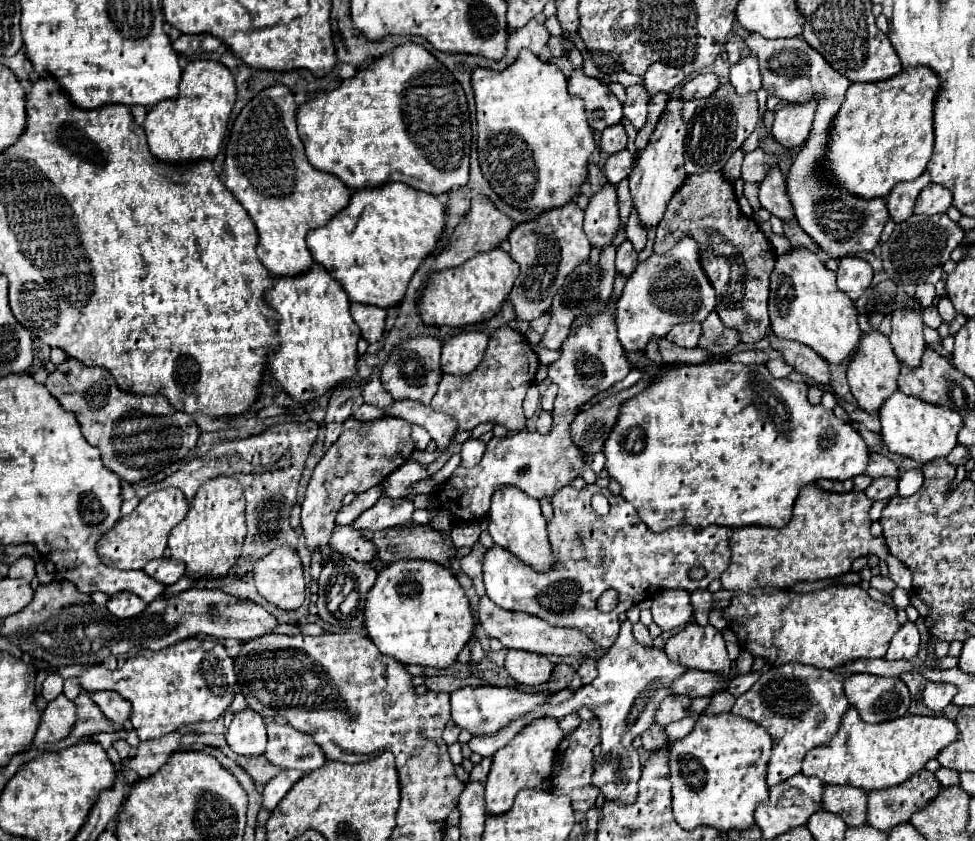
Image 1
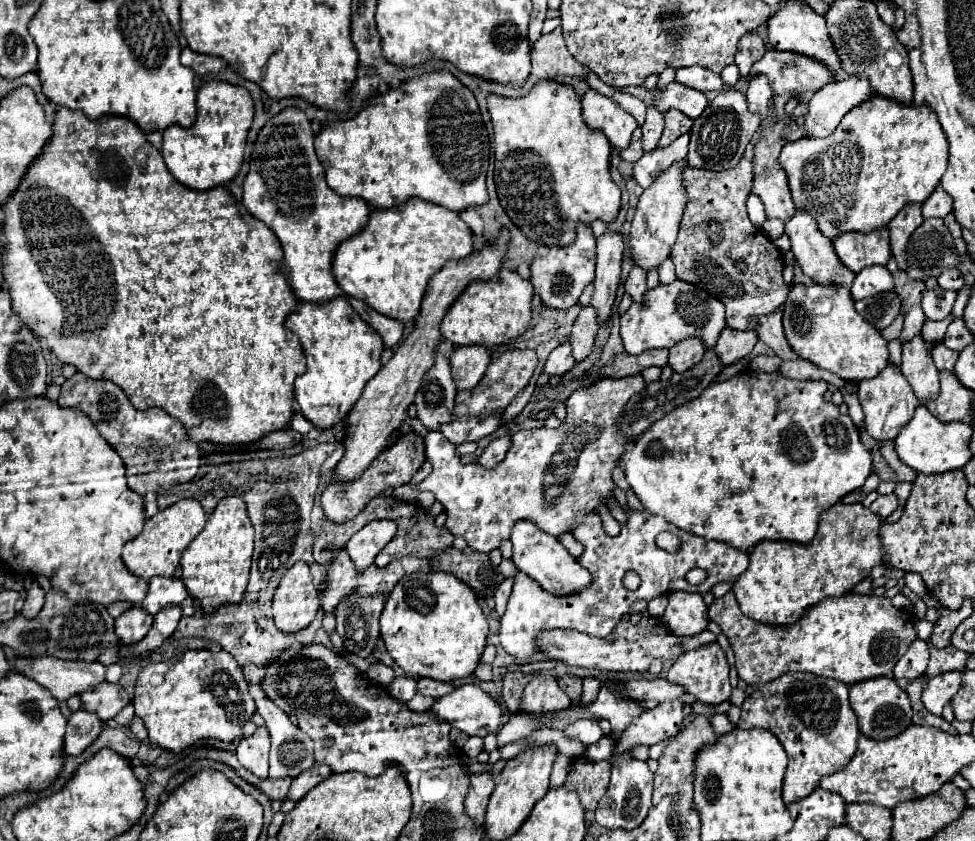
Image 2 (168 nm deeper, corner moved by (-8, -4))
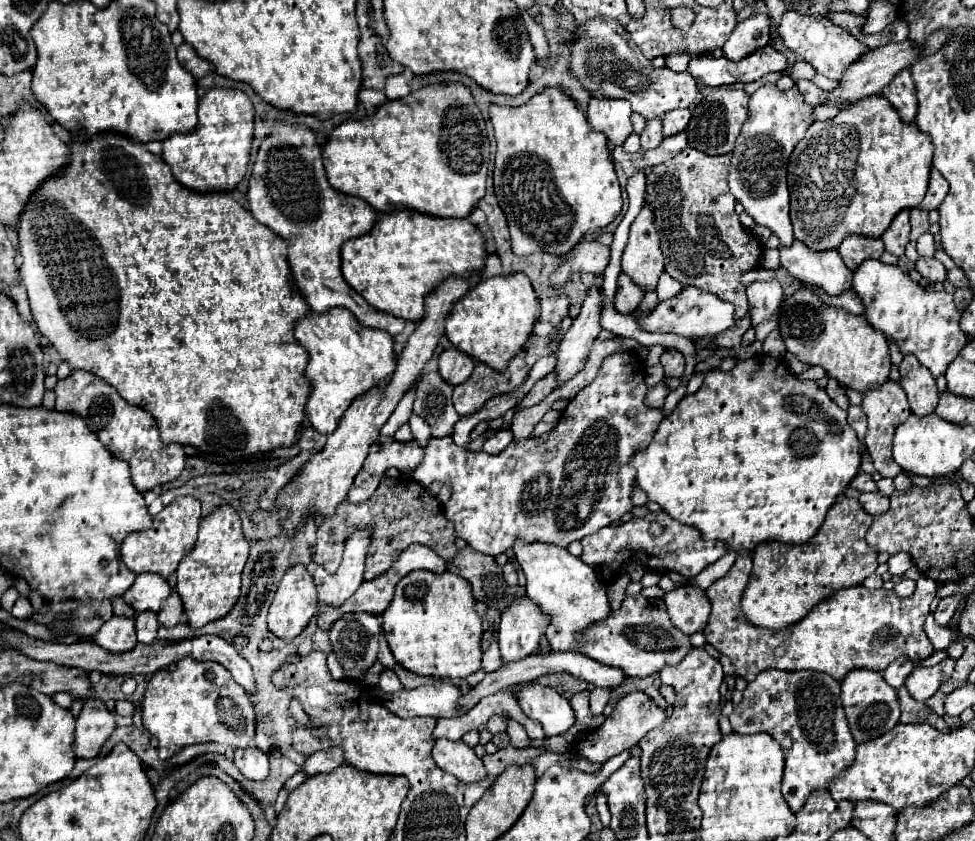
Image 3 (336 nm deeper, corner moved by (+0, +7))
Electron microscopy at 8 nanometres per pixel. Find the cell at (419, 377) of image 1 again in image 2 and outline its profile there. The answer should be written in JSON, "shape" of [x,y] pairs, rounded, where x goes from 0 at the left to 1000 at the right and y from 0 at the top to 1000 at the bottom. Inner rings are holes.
{"shape":[[[446,420],[446,432],[436,441],[432,460],[426,470],[424,482],[428,484],[430,501],[440,510],[448,512],[448,505],[465,498],[467,453],[463,448],[461,427],[454,420]]]}

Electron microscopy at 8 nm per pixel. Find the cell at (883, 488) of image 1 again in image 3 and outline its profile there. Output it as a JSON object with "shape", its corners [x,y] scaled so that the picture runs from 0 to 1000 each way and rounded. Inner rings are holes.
{"shape":[[[889,585],[881,590],[881,599],[885,602],[885,606],[893,614],[906,611],[912,606],[912,592],[908,592],[904,585]]]}

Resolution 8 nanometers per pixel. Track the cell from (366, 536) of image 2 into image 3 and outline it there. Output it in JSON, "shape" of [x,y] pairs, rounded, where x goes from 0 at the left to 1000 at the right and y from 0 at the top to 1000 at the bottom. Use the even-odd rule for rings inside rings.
{"shape":[[[368,630],[354,644],[354,659],[348,678],[344,683],[336,681],[326,673],[321,683],[327,713],[335,721],[350,721],[356,711],[360,711],[372,692],[372,673],[374,673],[374,654],[378,649],[378,630]]]}

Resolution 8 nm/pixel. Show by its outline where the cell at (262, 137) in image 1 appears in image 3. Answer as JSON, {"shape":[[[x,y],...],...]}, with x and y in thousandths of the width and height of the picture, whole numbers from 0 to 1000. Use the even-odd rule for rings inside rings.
{"shape":[[[288,145],[282,150],[282,157],[270,166],[255,214],[253,238],[262,262],[296,290],[296,316],[319,369],[331,373],[339,366],[356,366],[370,388],[399,397],[413,395],[415,380],[383,369],[358,342],[350,326],[350,293],[360,283],[376,278],[385,269],[387,252],[374,238],[350,231],[337,221],[325,162],[315,150]]]}

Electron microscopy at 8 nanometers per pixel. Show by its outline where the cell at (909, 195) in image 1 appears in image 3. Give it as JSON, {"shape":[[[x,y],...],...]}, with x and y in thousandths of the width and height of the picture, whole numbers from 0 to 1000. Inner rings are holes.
{"shape":[[[922,252],[916,262],[916,266],[908,273],[908,278],[904,281],[904,285],[908,288],[908,297],[918,302],[918,304],[926,304],[928,293],[932,288],[932,252]]]}

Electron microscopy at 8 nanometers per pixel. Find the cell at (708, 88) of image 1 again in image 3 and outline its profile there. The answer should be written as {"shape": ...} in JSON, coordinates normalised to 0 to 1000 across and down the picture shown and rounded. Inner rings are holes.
{"shape":[[[631,21],[602,24],[596,38],[586,38],[584,50],[584,86],[598,100],[600,107],[604,107],[606,117],[645,119],[651,126],[649,133],[657,136],[662,143],[676,140],[692,128],[707,128],[715,112],[715,102],[705,86],[694,88],[686,81],[670,81],[668,71],[657,64],[657,59]]]}

